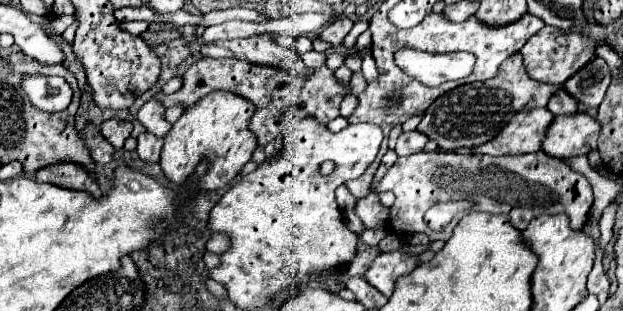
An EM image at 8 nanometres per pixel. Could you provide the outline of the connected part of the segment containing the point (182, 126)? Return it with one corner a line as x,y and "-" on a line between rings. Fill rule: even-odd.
210,92
210,96
204,96
198,104
186,108
164,136
160,166
170,182
180,186
194,172
200,158
208,156
212,166
206,176
198,180
198,190
218,190
226,186
256,150
256,136
248,128
252,114
254,104
242,100
242,96
234,96
232,92

